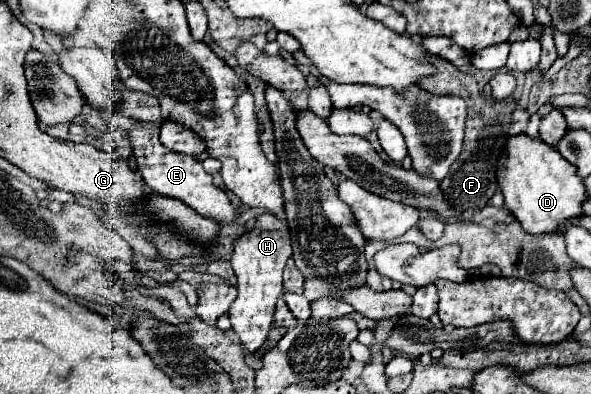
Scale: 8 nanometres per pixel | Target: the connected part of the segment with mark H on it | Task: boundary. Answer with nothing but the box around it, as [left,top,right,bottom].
[228,213,292,355]

